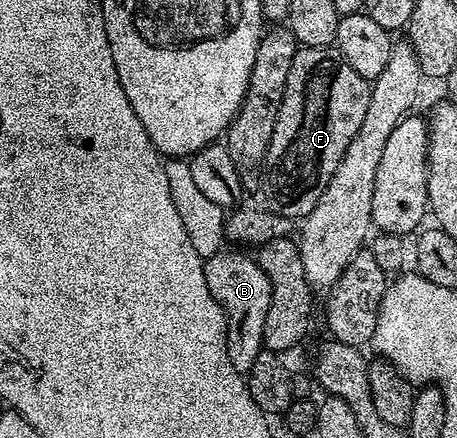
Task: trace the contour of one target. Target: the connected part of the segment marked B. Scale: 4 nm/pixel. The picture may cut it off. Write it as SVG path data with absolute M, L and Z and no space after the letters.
M222 249L209 259L204 260L205 276L207 277L207 289L211 289L211 297L219 301L219 305L225 314L227 329L227 357L231 357L231 365L236 371L248 373L251 365L255 365L255 357L263 350L265 338L263 337L263 325L267 321L267 309L271 305L271 285L267 281L267 273L259 266L252 254L241 249Z

